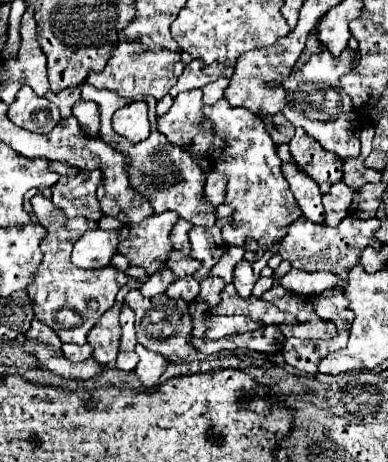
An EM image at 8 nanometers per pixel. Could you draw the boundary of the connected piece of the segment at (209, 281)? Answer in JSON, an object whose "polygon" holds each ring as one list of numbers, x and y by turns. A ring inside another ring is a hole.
{"polygon":[[207,276,201,280,201,292,197,296,199,302,205,302,209,306,209,310,213,310,213,306,219,304,221,292,225,288,225,280,217,278,217,276]]}

